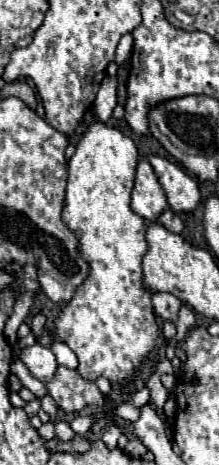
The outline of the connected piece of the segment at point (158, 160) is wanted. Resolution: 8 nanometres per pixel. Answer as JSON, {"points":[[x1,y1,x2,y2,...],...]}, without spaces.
{"points":[[148,156,148,162,152,164,164,192,168,198,168,204,176,212,190,212,200,202,200,190,194,178,190,178,178,164,170,162,162,156]]}

